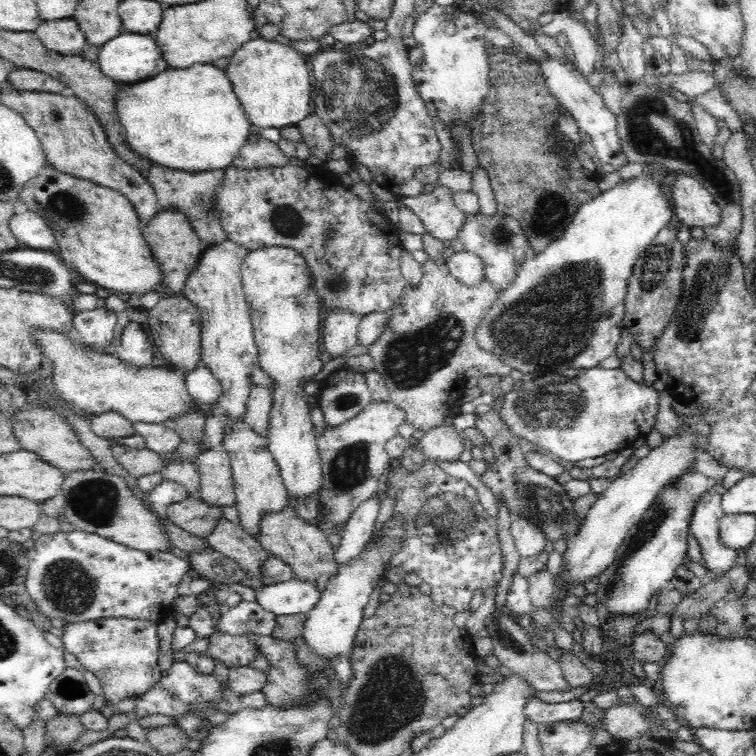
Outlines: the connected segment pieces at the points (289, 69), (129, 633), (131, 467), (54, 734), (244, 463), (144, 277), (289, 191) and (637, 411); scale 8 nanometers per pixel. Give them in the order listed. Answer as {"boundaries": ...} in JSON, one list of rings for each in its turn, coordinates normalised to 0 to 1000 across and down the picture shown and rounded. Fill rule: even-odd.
{"boundaries":[[[[347,48],[328,53],[319,63],[312,65],[304,75],[298,99],[308,112],[308,122],[323,143],[329,163],[344,169],[365,169],[394,165],[402,156],[413,152],[413,111],[409,104],[409,90],[405,75],[389,62],[376,58],[369,50],[354,53]]],[[[138,817],[119,821],[93,821],[85,827],[86,832],[83,836],[77,836],[83,848],[83,861],[91,868],[93,872],[102,874],[107,878],[114,888],[119,888],[132,898],[132,903],[136,910],[136,919],[140,926],[140,930],[144,934],[153,934],[159,926],[169,922],[183,922],[188,918],[193,918],[198,911],[204,910],[210,902],[212,897],[214,897],[213,885],[210,881],[210,868],[214,865],[210,857],[209,840],[208,840],[208,824],[201,823],[198,820],[173,820],[169,817],[159,819],[159,817]]],[[[148,585],[146,593],[159,616],[180,631],[214,624],[221,616],[216,614],[214,602],[196,591],[181,594]]],[[[77,944],[60,959],[60,979],[69,987],[93,987],[114,968],[106,946]]],[[[320,554],[310,561],[302,561],[296,573],[299,577],[296,577],[292,593],[306,604],[312,657],[310,668],[316,677],[317,696],[325,708],[341,716],[347,709],[347,685],[352,680],[369,680],[378,668],[382,668],[376,639],[372,638],[370,618],[354,593],[353,581],[344,579],[344,575],[329,569]]],[[[58,217],[44,238],[40,238],[29,250],[26,265],[34,270],[34,275],[56,286],[77,320],[77,339],[95,360],[103,360],[111,370],[127,378],[135,378],[140,384],[164,389],[196,389],[196,384],[206,377],[210,366],[208,349],[202,344],[201,332],[192,325],[189,303],[185,299],[185,287],[180,276],[159,254],[149,253],[116,238],[101,237],[75,226],[69,218]]],[[[385,214],[362,222],[317,222],[307,217],[296,224],[294,241],[283,254],[282,272],[298,312],[329,332],[349,327],[381,327],[394,332],[407,348],[414,389],[433,413],[446,409],[480,419],[493,413],[513,413],[538,377],[530,358],[533,325],[526,316],[526,304],[507,280],[493,276],[463,251],[442,243],[447,238],[421,238],[421,221]]],[[[786,485],[778,489],[750,488],[739,493],[730,492],[722,495],[688,495],[681,501],[679,508],[679,516],[669,519],[664,529],[664,540],[660,549],[667,554],[667,558],[672,562],[672,566],[677,570],[677,574],[685,581],[693,579],[698,582],[706,593],[717,593],[724,595],[726,601],[733,601],[749,611],[767,611],[772,606],[788,606],[788,603],[796,603],[806,598],[819,598],[837,589],[839,583],[844,579],[852,579],[865,566],[865,557],[868,556],[868,548],[870,548],[872,540],[872,521],[874,513],[872,511],[857,512],[851,505],[839,504],[824,491],[821,485],[812,488],[802,488],[799,485]]]]}

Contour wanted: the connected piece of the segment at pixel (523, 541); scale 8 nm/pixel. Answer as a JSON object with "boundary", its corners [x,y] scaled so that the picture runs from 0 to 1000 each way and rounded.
{"boundary":[[[680,685],[677,690],[675,702],[683,726],[690,741],[698,745],[701,739],[720,729],[724,710],[718,709],[698,685]]]}

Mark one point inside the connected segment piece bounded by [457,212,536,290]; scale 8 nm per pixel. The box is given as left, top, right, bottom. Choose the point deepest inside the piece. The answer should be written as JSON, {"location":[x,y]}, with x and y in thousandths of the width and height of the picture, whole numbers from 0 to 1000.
{"location":[660,319]}

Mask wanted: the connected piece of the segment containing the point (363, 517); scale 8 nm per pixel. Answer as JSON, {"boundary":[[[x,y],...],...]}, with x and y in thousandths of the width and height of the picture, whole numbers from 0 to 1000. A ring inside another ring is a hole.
{"boundary":[[[499,649],[463,681],[451,704],[452,717],[440,734],[447,747],[455,749],[474,741],[476,733],[481,733],[481,728],[489,722],[501,673],[503,657]]]}

